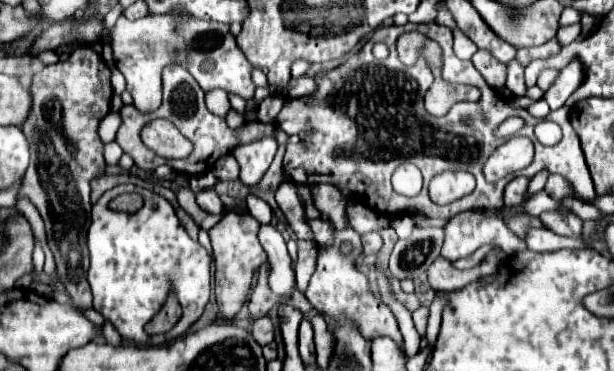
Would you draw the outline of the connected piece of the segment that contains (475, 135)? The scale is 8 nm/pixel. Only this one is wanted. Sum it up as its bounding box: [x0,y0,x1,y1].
[278,23,598,217]

